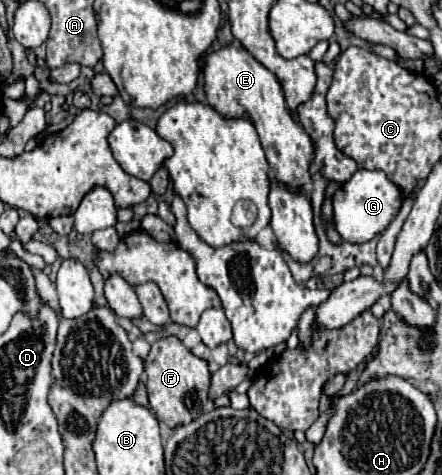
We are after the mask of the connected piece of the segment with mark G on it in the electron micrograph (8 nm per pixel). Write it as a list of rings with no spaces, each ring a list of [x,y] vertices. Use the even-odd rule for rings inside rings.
[[[357,171],[347,183],[343,183],[333,195],[333,223],[337,233],[347,243],[367,243],[395,219],[403,203],[403,193],[387,179],[383,171]]]

